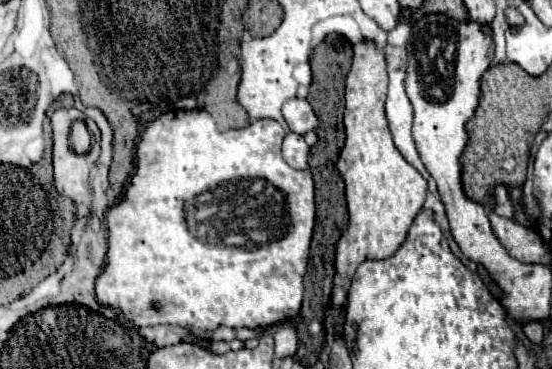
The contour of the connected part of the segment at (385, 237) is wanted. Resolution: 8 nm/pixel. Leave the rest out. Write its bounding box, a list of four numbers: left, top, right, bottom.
[331,42,427,308]

